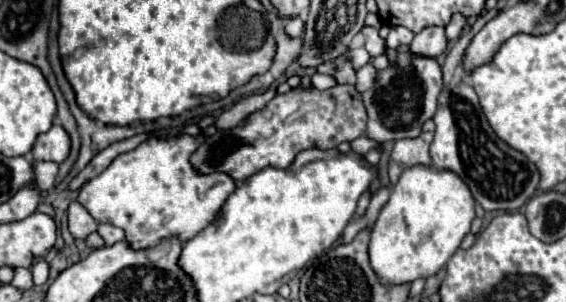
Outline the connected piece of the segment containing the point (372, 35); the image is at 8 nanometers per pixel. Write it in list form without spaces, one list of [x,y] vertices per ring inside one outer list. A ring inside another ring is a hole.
[[[364,26],[362,28],[362,34],[366,38],[366,50],[370,52],[370,56],[378,56],[378,54],[384,54],[386,52],[386,42],[380,38],[378,34],[378,28],[372,28],[372,26]]]

